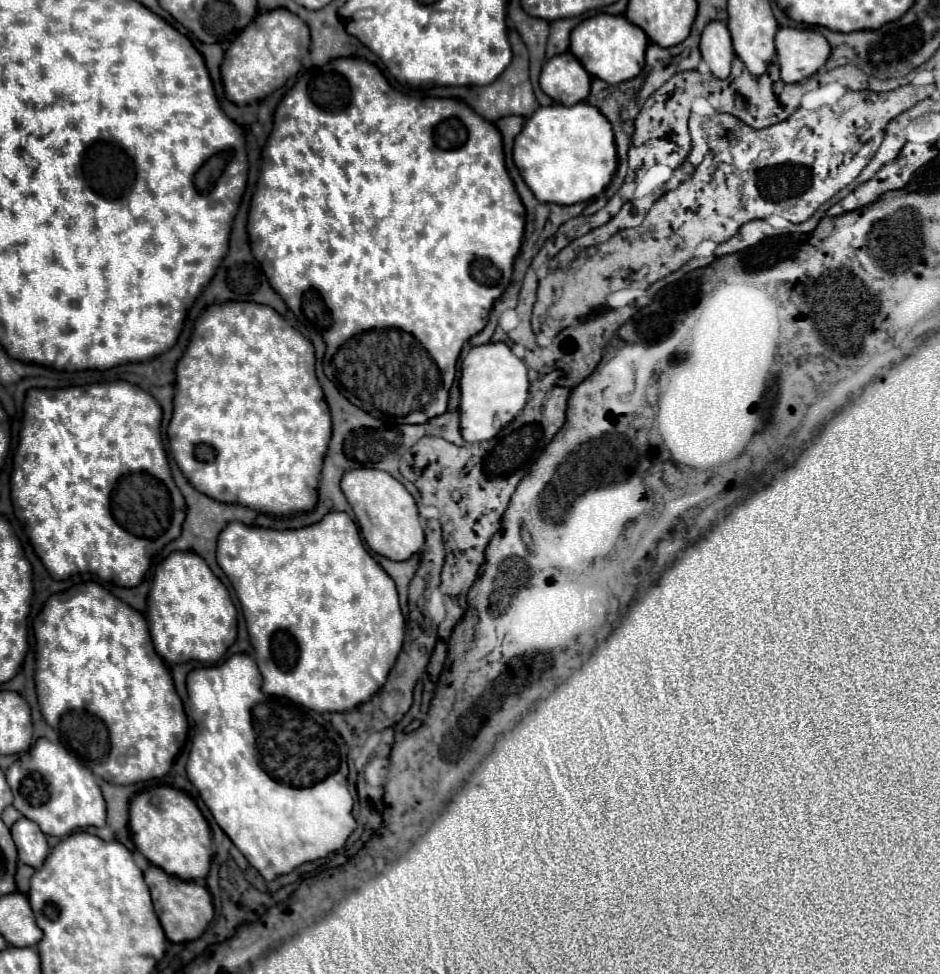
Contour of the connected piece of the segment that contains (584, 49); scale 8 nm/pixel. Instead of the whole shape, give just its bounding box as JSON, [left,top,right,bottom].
[570,14,646,84]

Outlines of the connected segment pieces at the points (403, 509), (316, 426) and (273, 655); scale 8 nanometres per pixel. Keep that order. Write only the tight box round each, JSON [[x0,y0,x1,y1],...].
[[340,468,424,560],[168,302,332,514],[216,512,404,712]]

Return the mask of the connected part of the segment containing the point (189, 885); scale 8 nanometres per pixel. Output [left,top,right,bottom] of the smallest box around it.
[144,864,214,942]

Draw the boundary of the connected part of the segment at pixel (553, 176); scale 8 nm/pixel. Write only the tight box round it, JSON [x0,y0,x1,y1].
[514,102,616,204]

